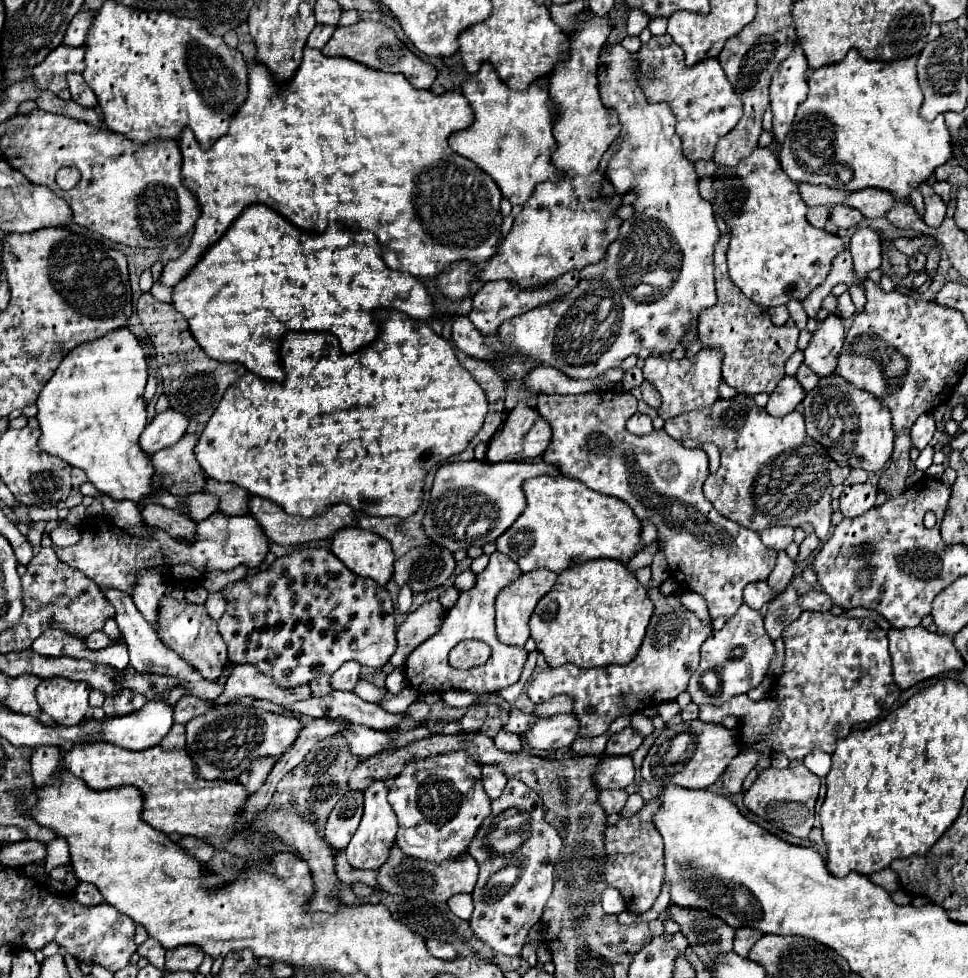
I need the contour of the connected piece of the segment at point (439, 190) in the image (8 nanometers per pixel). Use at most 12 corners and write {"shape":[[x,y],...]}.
{"shape":[[305,48],[203,150],[179,284],[257,202],[435,278],[497,252],[463,94]]}

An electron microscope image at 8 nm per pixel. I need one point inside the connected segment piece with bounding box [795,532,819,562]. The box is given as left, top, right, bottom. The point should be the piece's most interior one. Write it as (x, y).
(808, 545)

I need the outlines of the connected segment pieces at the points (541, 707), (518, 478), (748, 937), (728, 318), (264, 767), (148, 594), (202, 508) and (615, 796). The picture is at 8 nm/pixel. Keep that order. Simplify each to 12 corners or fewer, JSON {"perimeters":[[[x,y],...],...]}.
{"perimeters":[[[553,696],[537,704],[537,716],[555,712],[571,712],[573,700],[569,696]],[[453,462],[435,474],[425,532],[455,550],[495,542],[545,462]],[[737,928],[733,950],[747,956],[763,934],[755,928]],[[729,230],[715,244],[717,304],[699,340],[721,348],[723,380],[771,394],[799,328],[775,326],[727,274]],[[253,760],[239,782],[255,792],[265,784],[277,760]],[[141,572],[131,598],[153,628],[167,584],[159,572]],[[213,494],[187,496],[189,518],[201,522],[219,512]],[[601,790],[607,814],[617,814],[627,802],[625,790]]]}

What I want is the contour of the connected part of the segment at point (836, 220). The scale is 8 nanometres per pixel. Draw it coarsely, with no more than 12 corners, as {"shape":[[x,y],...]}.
{"shape":[[835,206],[831,222],[837,228],[851,228],[863,214],[849,206]]}

